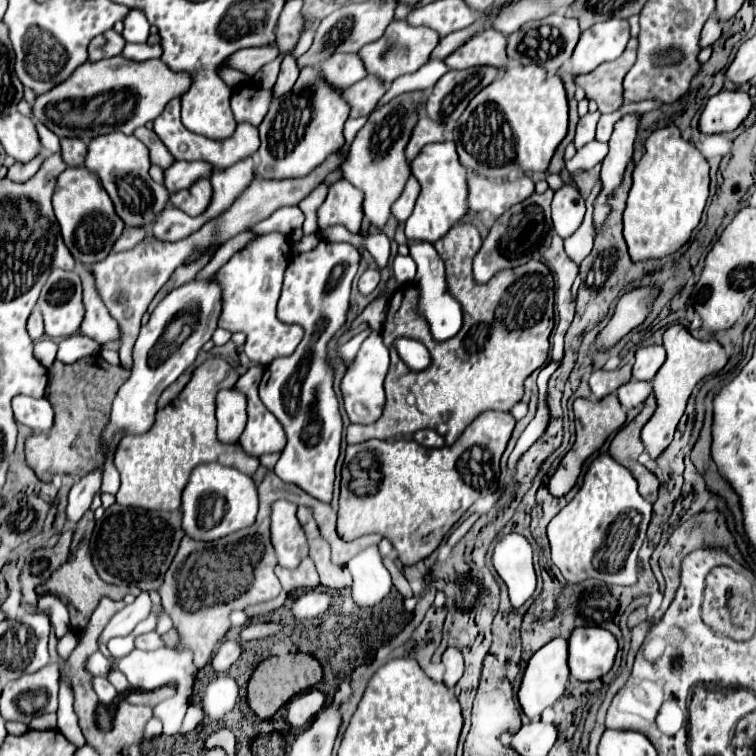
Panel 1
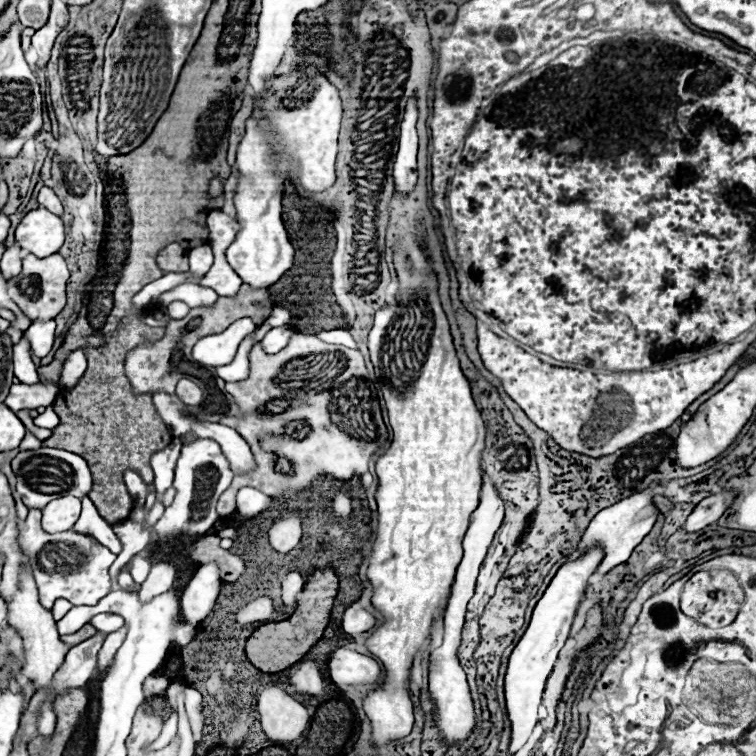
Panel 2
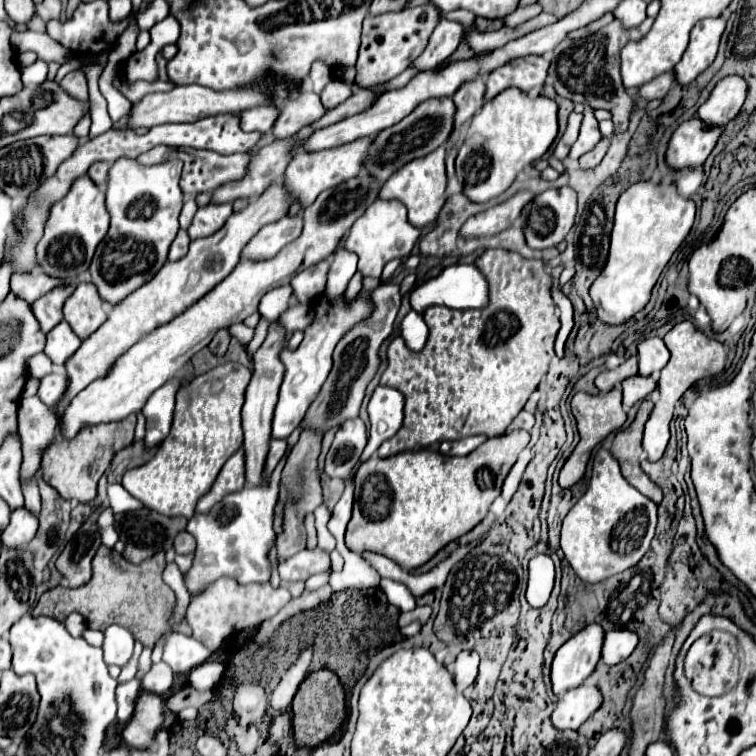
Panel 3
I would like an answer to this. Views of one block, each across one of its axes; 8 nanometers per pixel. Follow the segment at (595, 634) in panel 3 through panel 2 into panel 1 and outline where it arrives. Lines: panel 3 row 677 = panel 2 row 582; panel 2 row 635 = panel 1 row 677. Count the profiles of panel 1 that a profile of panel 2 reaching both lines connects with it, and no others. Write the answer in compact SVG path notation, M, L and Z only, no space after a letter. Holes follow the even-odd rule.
M554 638L546 646L542 646L528 662L522 686L518 690L518 700L522 704L522 710L528 718L534 718L542 714L544 708L552 706L566 690L566 682L570 676L570 666L568 666L568 640L564 638Z

